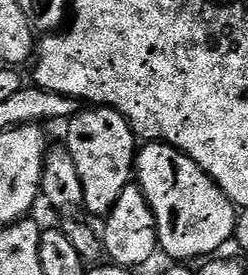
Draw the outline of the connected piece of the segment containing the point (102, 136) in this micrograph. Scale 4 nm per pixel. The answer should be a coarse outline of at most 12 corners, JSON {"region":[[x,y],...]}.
{"region":[[109,107],[69,118],[85,212],[105,218],[135,176],[134,128]]}

